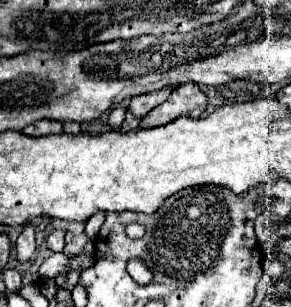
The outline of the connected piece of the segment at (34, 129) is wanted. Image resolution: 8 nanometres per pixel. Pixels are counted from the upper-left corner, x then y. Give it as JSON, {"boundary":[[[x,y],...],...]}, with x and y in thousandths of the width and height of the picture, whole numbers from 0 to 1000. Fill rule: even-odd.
{"boundary":[[[127,391],[113,404],[100,404],[93,417],[79,417],[79,430],[93,443],[168,443],[168,436],[210,436],[216,430],[216,404],[196,391]]]}

